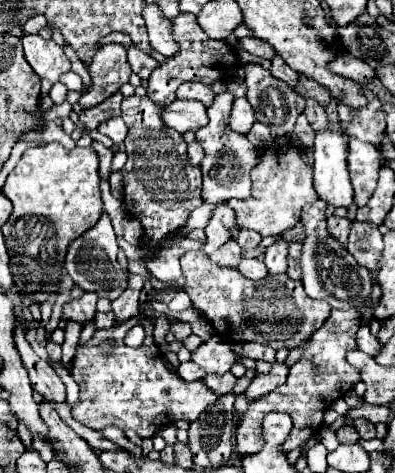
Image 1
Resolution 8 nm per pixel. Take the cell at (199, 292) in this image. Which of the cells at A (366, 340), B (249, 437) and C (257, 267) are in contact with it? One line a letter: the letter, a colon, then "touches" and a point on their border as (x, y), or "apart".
A: apart
B: touches (321, 325)
C: touches (249, 277)

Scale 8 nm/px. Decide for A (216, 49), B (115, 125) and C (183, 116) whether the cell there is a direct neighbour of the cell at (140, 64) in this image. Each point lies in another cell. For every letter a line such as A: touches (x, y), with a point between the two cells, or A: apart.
A: touches (152, 71)
B: apart
C: apart

